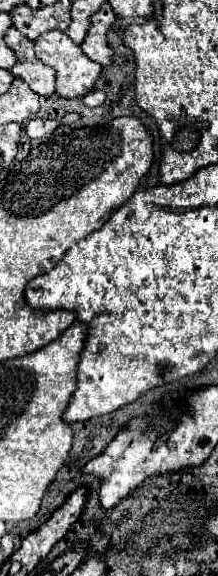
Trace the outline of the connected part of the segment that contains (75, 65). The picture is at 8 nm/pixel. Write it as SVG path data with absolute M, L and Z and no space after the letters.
M49 30L45 34L41 34L35 40L35 54L37 58L55 70L55 94L61 98L77 98L77 96L85 96L89 90L93 90L95 80L101 74L101 66L93 60L89 60L81 48L77 44L73 44L65 32L55 32Z

